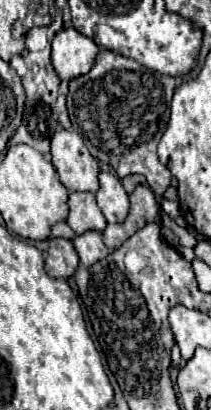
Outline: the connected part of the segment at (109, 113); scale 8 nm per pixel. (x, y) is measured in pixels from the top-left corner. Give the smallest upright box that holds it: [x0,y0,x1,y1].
[67,50,183,196]

